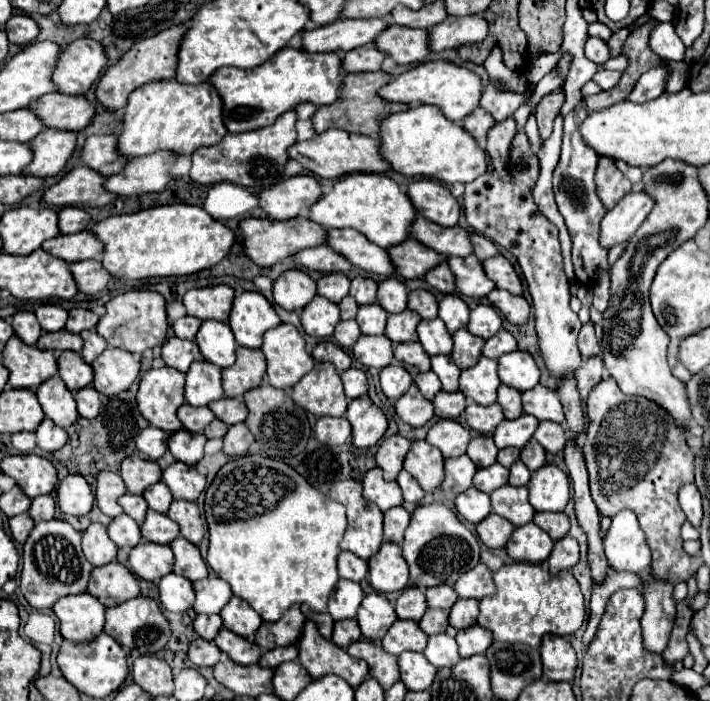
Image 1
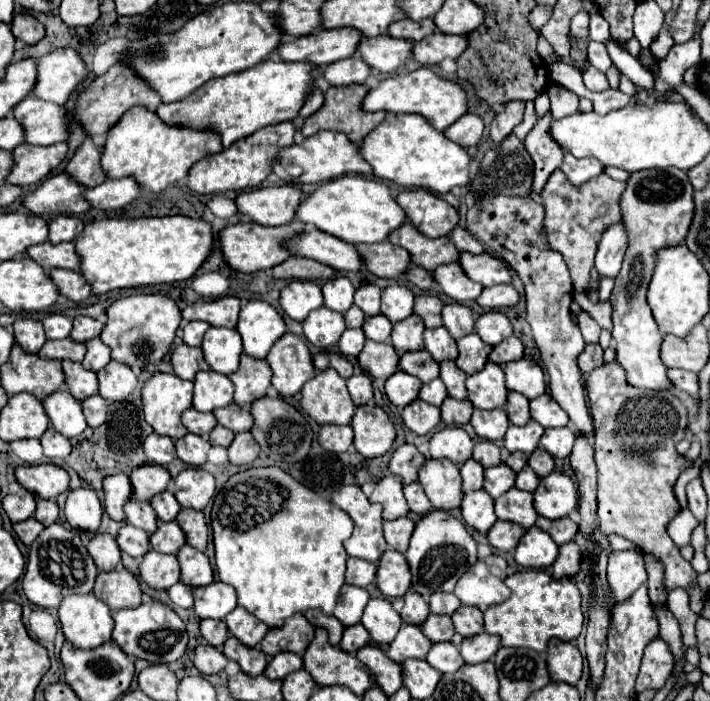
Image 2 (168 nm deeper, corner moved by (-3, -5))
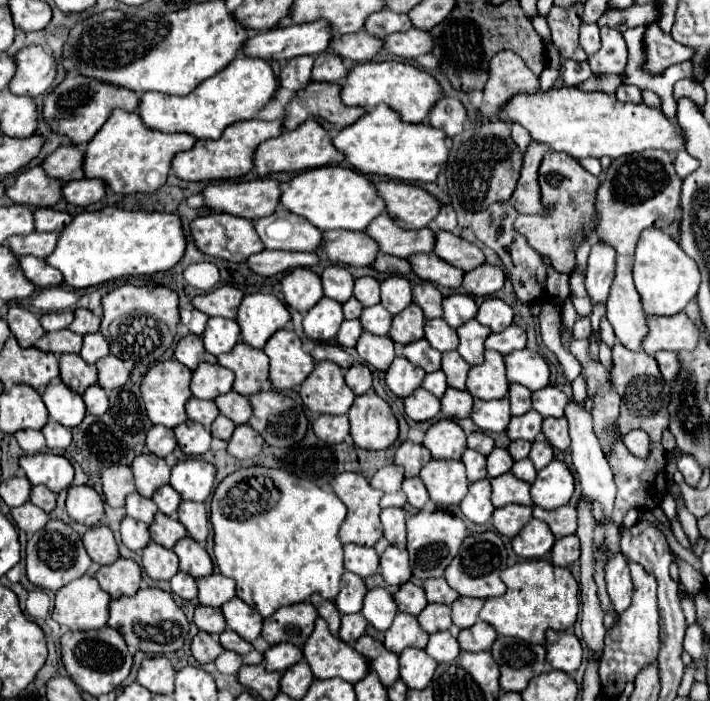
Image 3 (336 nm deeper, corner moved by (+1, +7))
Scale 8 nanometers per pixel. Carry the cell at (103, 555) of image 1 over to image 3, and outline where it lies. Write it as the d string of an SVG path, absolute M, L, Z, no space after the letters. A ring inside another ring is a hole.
M105 526L89 528L85 532L85 536L83 536L83 546L85 546L89 558L93 562L97 562L99 566L113 564L119 558L113 532L109 528L105 528Z

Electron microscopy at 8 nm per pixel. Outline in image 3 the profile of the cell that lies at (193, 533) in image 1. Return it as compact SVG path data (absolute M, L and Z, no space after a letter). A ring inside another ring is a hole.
M183 502L177 512L177 520L187 528L189 536L197 542L203 542L209 534L207 510L199 502Z

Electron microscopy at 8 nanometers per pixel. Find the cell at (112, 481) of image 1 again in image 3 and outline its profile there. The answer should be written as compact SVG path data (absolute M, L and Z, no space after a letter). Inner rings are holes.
M113 466L103 472L101 480L103 480L105 502L113 508L125 506L125 496L135 492L133 472L129 466Z

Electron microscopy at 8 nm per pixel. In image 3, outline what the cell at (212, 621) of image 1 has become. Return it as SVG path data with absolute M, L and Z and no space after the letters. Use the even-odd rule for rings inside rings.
M199 604L195 608L195 618L193 620L199 626L199 630L209 632L209 634L221 634L227 628L221 608L211 608L211 606L201 606Z

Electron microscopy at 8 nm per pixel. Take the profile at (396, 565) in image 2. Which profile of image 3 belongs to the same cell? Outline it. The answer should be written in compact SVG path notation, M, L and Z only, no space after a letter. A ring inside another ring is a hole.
M389 546L381 554L381 574L387 584L393 584L393 586L405 584L411 578L407 550L399 548L399 546Z

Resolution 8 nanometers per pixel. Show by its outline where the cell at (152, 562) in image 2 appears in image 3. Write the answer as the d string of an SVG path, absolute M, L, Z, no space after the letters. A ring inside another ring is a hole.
M149 542L143 550L143 568L153 580L171 580L179 572L179 560L173 550L167 550L155 542Z

